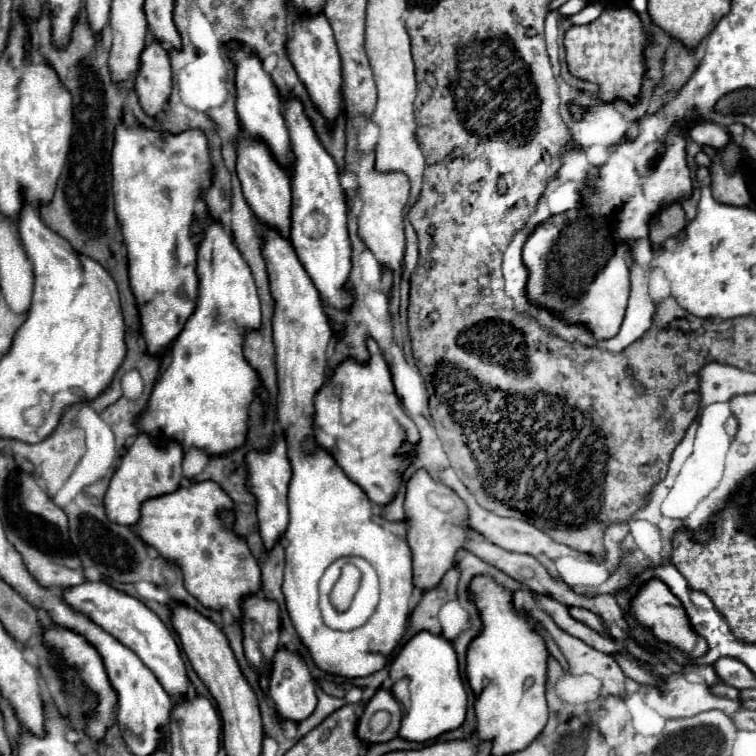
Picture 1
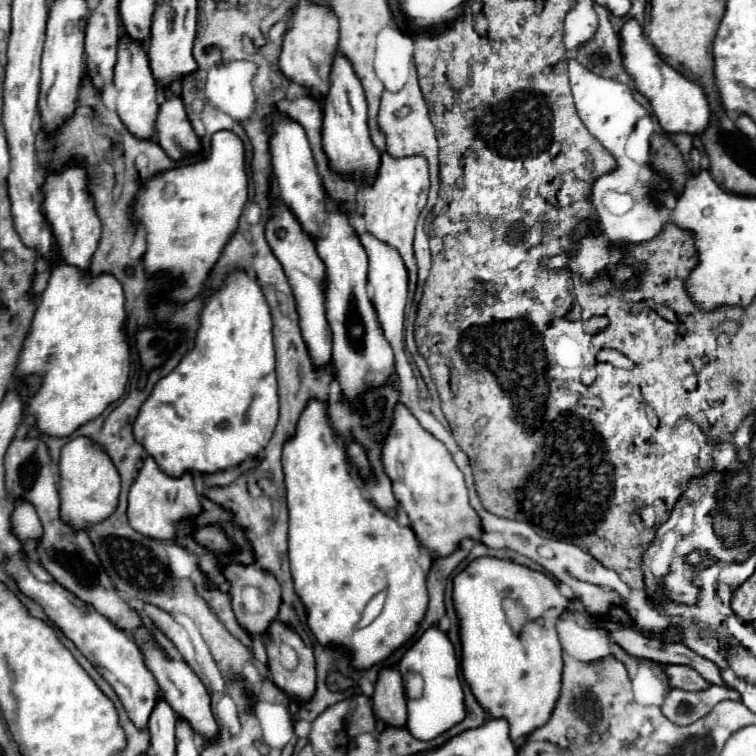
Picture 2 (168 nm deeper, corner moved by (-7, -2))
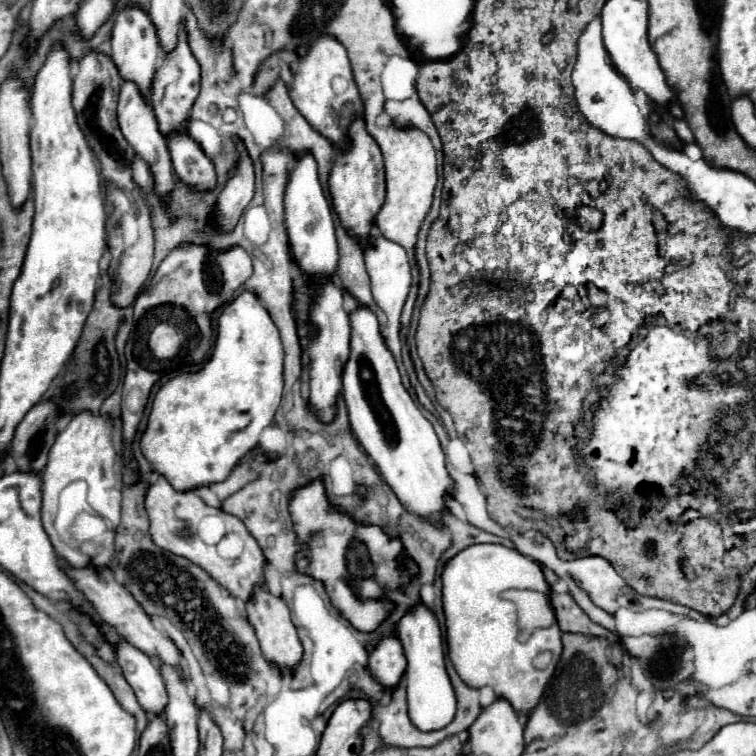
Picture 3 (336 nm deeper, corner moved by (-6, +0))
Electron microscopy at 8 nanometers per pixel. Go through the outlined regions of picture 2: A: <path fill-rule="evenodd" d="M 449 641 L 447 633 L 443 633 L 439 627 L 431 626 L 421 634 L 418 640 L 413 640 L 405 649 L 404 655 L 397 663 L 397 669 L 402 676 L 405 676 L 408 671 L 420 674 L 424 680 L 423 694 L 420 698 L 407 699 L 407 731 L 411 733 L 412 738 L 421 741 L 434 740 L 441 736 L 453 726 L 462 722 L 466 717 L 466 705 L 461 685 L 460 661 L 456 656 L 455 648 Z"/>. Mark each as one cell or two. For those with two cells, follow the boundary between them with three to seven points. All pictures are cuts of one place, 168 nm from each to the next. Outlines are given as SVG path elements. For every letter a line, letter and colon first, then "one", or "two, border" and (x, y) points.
A: one

